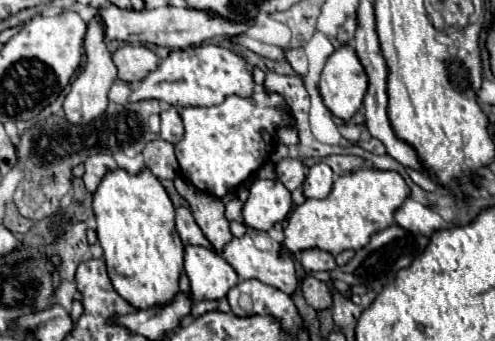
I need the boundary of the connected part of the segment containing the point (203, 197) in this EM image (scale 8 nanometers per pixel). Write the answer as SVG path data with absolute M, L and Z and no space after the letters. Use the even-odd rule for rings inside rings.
M183 177L175 179L175 189L181 193L181 197L185 197L189 201L193 217L195 217L197 225L201 227L203 235L215 247L215 251L221 253L225 249L225 245L233 239L233 235L229 231L229 221L223 215L225 205L217 197L191 187L191 183L187 183L187 179L183 179Z

